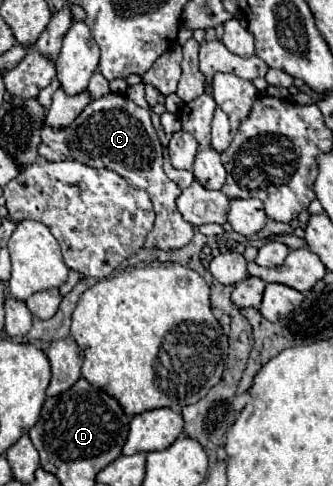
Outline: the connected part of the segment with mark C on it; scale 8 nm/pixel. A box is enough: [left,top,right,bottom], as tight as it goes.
[38,93,194,249]

